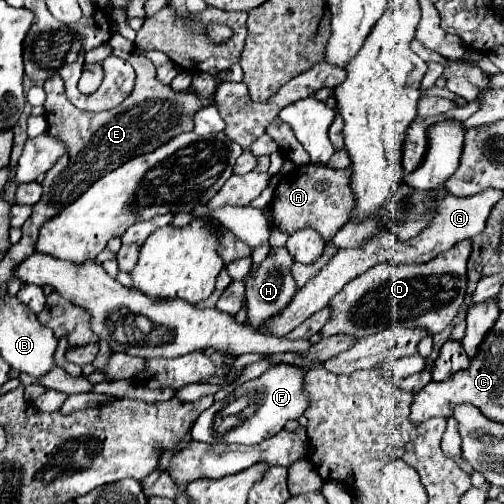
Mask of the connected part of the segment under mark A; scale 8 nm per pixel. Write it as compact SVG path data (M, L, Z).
M313 163L295 167L279 181L269 207L273 213L273 225L279 231L293 235L297 233L297 229L311 227L325 241L329 241L339 231L339 227L347 223L353 209L351 167L341 171L331 169L329 165L313 165Z

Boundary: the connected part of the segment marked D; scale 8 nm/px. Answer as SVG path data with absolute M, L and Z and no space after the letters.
M469 239L453 245L441 257L433 257L425 265L393 265L379 263L369 271L357 275L331 299L331 319L321 329L323 337L347 333L353 337L373 335L391 325L425 327L431 335L447 329L465 301L467 289L467 261L473 243Z

